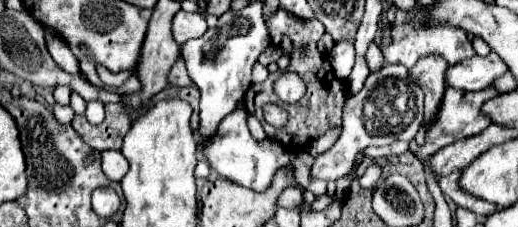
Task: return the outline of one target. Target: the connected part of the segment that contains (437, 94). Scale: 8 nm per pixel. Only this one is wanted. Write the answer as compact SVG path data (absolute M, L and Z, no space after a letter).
M427 55L427 57L419 59L409 73L409 77L413 81L417 81L421 85L421 89L425 91L425 121L423 121L423 127L419 129L419 133L415 137L417 143L423 143L425 125L427 125L427 121L433 121L437 107L441 103L441 97L443 97L443 91L445 91L447 67L449 65L441 55Z

